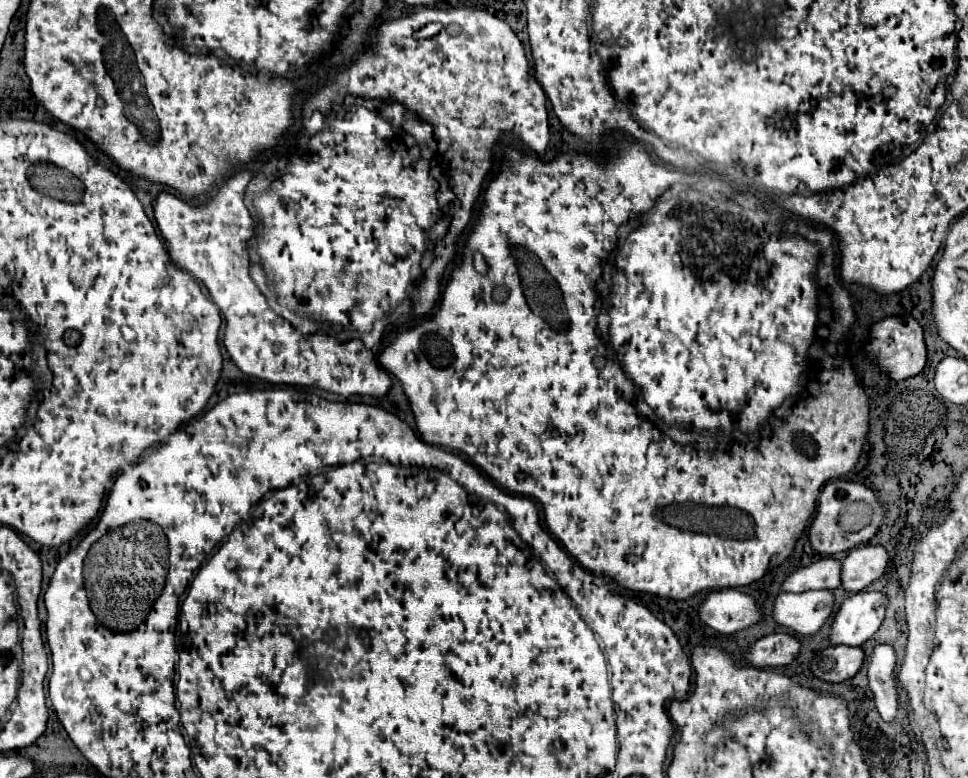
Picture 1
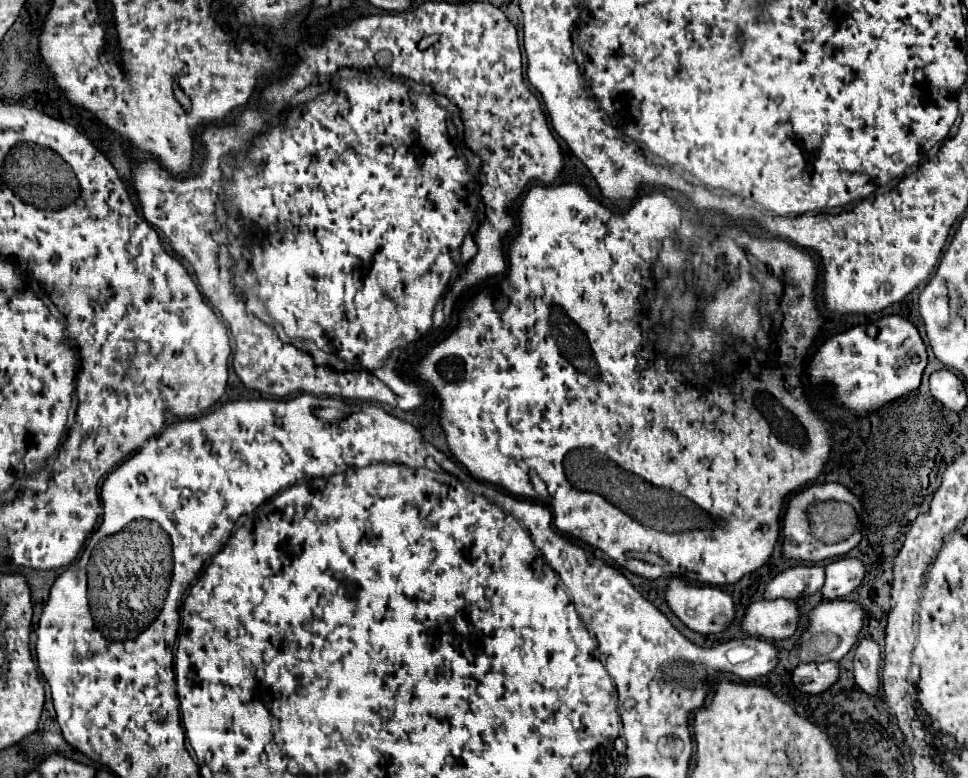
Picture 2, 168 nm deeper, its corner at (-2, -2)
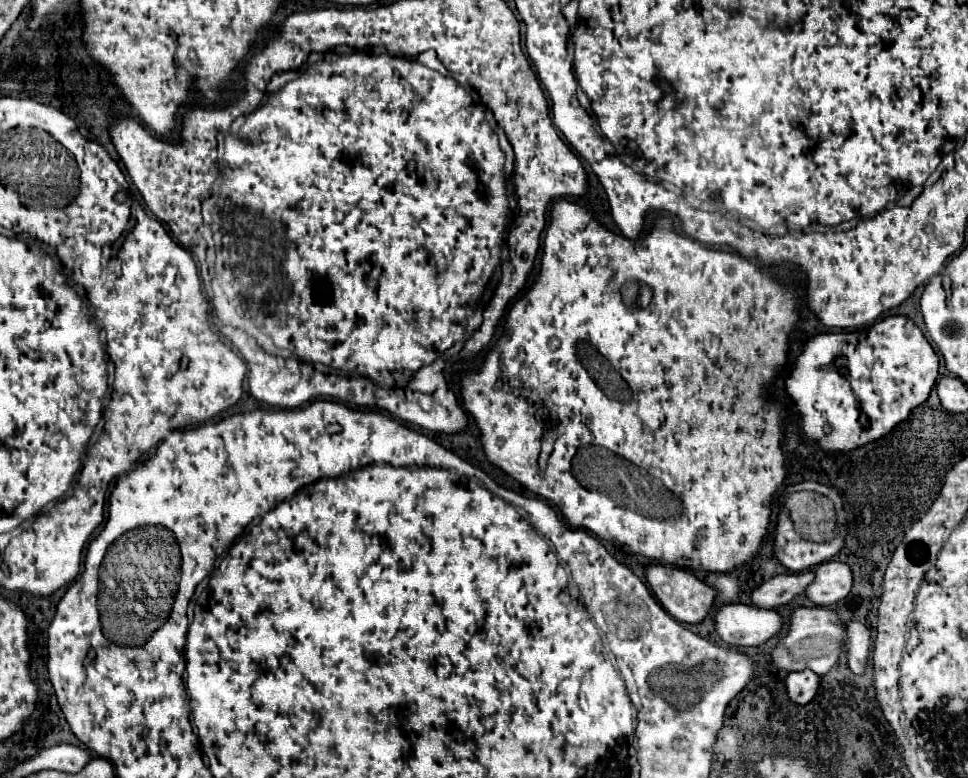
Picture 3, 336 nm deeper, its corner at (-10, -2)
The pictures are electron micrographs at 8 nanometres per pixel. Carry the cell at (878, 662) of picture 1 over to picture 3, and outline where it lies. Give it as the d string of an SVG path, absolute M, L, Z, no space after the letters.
M849 622L847 624L847 664L853 670L853 674L863 674L867 660L871 656L871 630L861 622Z

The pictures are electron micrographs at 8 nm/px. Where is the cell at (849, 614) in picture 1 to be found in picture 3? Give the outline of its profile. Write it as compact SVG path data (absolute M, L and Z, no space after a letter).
M823 606L797 608L791 616L789 632L779 640L775 652L771 654L771 660L783 672L813 670L815 674L823 676L839 662L839 656L845 654L845 648L847 648L847 626L839 620L837 612Z

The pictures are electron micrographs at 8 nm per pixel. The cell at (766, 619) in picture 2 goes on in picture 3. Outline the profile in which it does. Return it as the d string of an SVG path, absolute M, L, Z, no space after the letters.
M727 604L715 614L715 628L723 642L737 648L761 646L781 634L785 620L777 610L747 604Z

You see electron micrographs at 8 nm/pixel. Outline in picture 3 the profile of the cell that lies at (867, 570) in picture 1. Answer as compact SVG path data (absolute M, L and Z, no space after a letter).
M823 562L815 568L815 582L807 586L805 596L817 606L829 606L843 600L853 586L853 572L843 562Z

